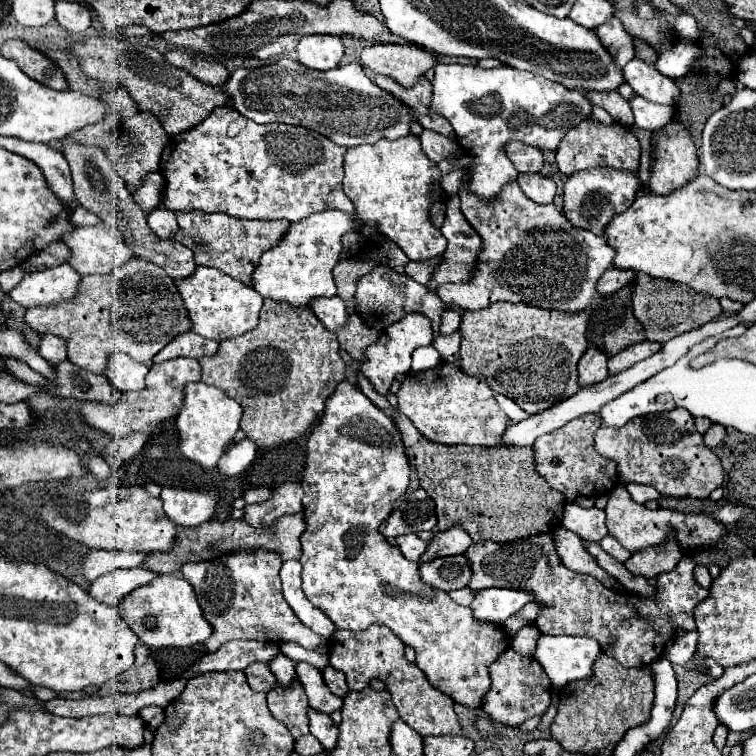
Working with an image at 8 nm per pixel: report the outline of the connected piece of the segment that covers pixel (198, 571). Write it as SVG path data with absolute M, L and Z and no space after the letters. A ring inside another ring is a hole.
M234 552L234 554L226 554L224 558L216 558L210 562L190 562L182 566L182 578L186 582L192 584L196 596L198 596L198 604L204 612L204 618L214 626L214 632L210 636L210 640L206 640L206 648L208 652L216 652L222 644L230 642L230 640L262 640L262 642L274 642L274 644L282 644L282 642L296 642L308 650L318 648L322 644L326 644L326 640L322 640L322 636L310 632L310 628L306 628L296 614L292 612L292 608L288 606L288 602L282 596L282 586L280 586L280 566L282 560L276 552Z

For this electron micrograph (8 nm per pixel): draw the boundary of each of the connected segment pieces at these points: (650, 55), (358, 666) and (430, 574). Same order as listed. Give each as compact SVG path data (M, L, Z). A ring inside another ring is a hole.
M634 40L634 44L636 44L636 56L638 58L642 58L644 62L648 62L648 64L654 64L654 60L656 60L656 52L644 42L644 40Z
M370 626L366 632L336 630L330 638L330 664L346 674L350 690L362 690L368 686L368 678L380 678L390 690L400 718L420 736L462 734L462 726L454 712L454 700L438 692L426 680L424 672L406 660L404 642L398 640L398 636L394 636L394 632L390 632L386 626Z
M464 554L446 556L432 562L420 562L422 580L440 590L460 590L466 588L472 580L470 560Z

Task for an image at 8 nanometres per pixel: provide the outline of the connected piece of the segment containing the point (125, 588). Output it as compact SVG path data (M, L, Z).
M128 568L128 570L116 570L110 574L100 576L90 586L90 596L98 602L104 602L108 606L118 606L126 594L132 590L150 584L158 574L146 568Z

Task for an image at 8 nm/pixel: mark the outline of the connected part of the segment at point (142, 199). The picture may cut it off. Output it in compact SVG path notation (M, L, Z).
M154 172L142 180L142 186L132 194L134 200L142 206L142 210L148 214L160 204L160 188L164 184L164 178L160 172Z

